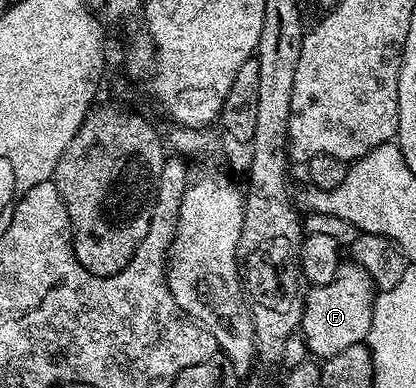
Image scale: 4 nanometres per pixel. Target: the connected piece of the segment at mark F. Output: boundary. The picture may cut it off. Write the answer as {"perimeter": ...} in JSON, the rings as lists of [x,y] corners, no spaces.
{"perimeter":[[[356,261],[342,262],[335,277],[327,281],[327,285],[310,286],[305,293],[305,308],[299,328],[299,334],[305,338],[310,356],[328,357],[343,353],[347,345],[365,343],[371,329],[374,302],[373,278]]]}

